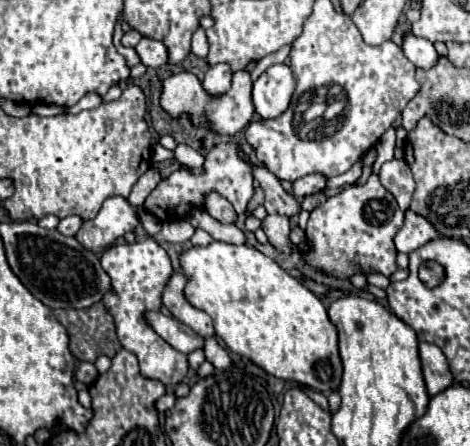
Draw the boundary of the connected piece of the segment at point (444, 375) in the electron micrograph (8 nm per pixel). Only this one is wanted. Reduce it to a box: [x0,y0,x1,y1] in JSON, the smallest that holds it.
[420,342,454,396]

